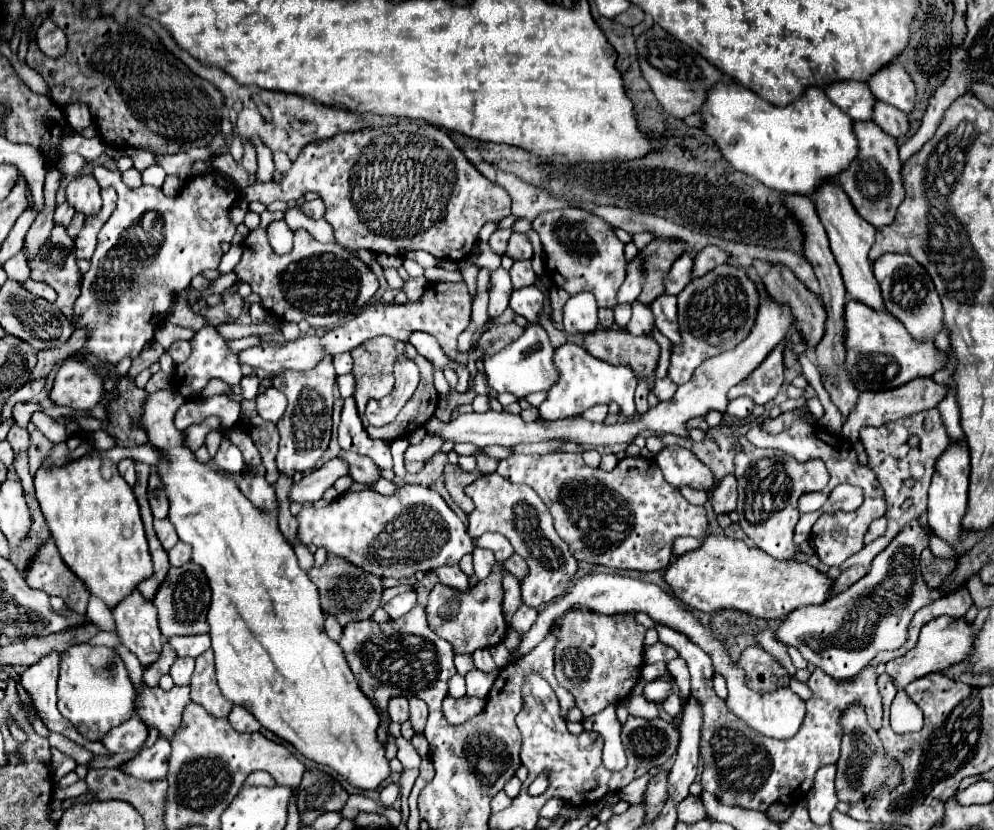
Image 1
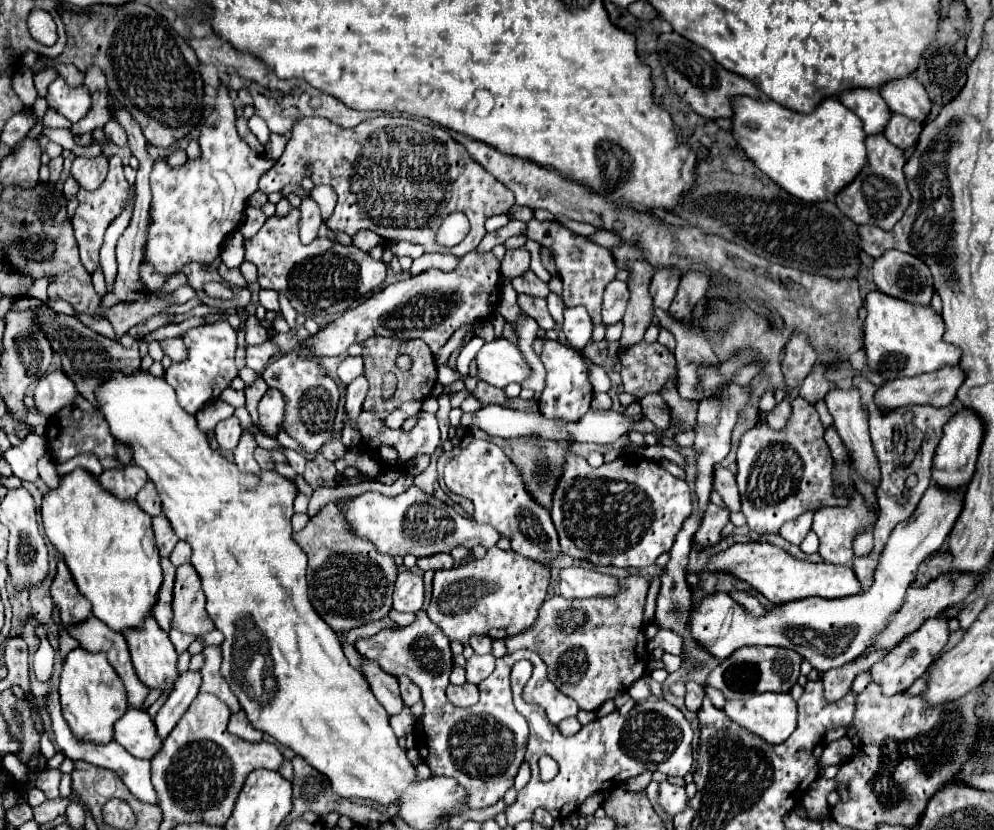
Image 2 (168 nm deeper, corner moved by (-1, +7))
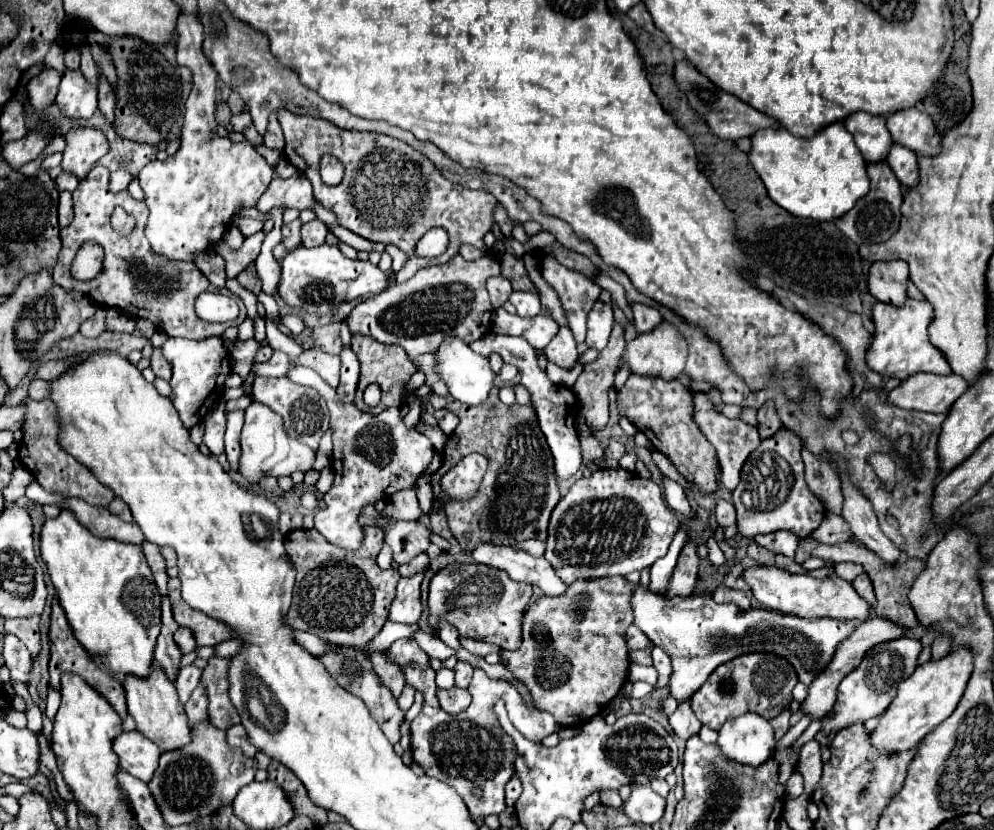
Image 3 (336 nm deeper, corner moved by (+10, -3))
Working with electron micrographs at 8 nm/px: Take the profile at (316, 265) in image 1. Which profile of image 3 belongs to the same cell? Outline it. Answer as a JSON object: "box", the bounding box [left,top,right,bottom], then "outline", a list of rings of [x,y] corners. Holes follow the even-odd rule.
{"box":[280,244,392,314],"outline":[[[322,244],[318,248],[296,248],[286,256],[282,262],[280,296],[290,308],[328,314],[342,302],[386,290],[390,286],[390,280],[392,278],[378,266],[362,260],[350,260],[338,250],[338,246]]]}

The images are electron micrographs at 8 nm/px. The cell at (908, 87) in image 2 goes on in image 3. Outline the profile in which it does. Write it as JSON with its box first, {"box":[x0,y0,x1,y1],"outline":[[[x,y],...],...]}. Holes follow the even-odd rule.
{"box":[886,108,940,156],"outline":[[[908,108],[896,114],[890,114],[886,126],[896,144],[906,146],[916,156],[938,156],[940,154],[940,136],[928,114],[920,108]]]}

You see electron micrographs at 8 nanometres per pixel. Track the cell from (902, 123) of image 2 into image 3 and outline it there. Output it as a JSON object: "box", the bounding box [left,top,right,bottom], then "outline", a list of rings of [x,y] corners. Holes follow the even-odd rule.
{"box":[886,144,918,190],"outline":[[[894,144],[886,162],[904,188],[910,188],[910,190],[912,190],[912,186],[916,188],[916,184],[918,184],[918,156],[912,154],[912,150],[908,150],[900,144]]]}

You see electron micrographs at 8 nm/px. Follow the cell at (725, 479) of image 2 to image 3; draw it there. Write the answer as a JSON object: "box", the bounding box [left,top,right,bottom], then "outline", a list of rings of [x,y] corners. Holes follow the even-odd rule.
{"box":[714,500,736,528],"outline":[[[720,500],[720,502],[718,502],[718,506],[716,506],[716,510],[714,510],[714,516],[716,516],[718,526],[722,526],[722,528],[736,524],[736,510],[734,510],[734,506],[732,506],[730,502],[726,502],[726,500]]]}

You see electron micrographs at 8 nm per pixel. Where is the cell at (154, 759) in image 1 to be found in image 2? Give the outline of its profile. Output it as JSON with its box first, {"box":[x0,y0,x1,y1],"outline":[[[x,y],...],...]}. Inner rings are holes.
{"box":[155,672,199,740],"outline":[[[185,672],[175,684],[175,690],[167,698],[167,702],[161,706],[155,726],[157,726],[157,736],[165,740],[169,732],[175,728],[175,724],[181,720],[189,704],[195,700],[199,694],[199,672]]]}

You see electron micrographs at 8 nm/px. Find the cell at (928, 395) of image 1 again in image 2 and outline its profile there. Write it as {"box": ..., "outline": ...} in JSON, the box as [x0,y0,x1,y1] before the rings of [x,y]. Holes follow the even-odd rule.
{"box":[875,366,963,410],"outline":[[[947,366],[937,372],[919,374],[913,378],[899,378],[885,382],[875,392],[875,404],[881,410],[895,410],[903,406],[949,406],[963,384],[963,370]]]}

